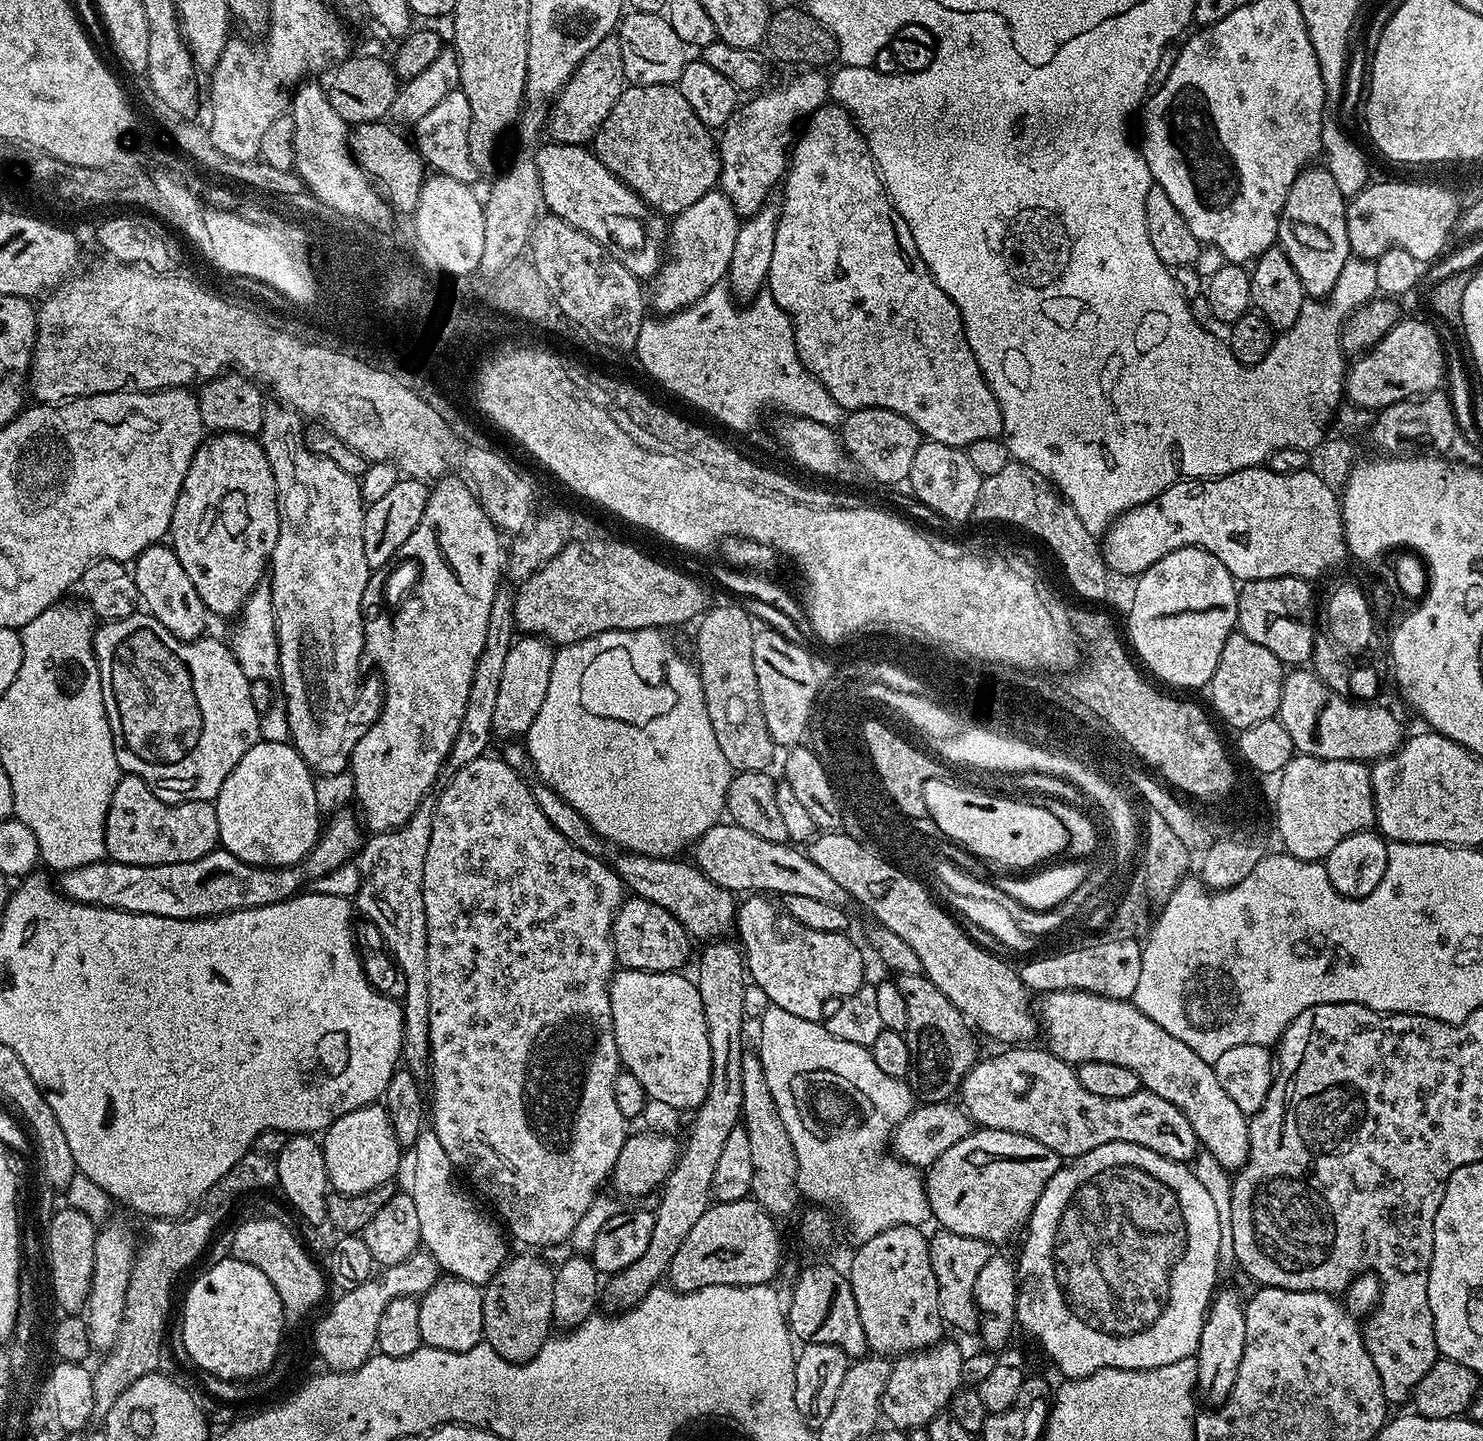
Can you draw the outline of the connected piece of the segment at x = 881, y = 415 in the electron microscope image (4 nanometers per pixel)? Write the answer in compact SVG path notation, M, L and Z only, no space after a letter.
M858 408L849 411L839 425L838 435L847 459L851 463L853 460L870 479L877 480L880 484L903 485L910 474L910 466L914 463L914 454L918 454L918 446L922 442L914 422L885 408Z

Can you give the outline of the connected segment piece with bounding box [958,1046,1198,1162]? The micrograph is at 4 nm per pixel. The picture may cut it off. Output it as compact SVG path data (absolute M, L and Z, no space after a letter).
M1036 1046L1009 1047L993 1060L981 1059L968 1071L960 1084L958 1100L972 1119L973 1125L1021 1132L1024 1136L1042 1142L1042 1146L1050 1146L1050 1150L1054 1150L1062 1158L1075 1158L1090 1150L1098 1150L1098 1146L1126 1142L1154 1150L1154 1154L1162 1154L1162 1158L1181 1162L1195 1160L1198 1141L1190 1122L1182 1114L1182 1110L1178 1110L1178 1106L1147 1090L1130 1094L1130 1098L1098 1098L1098 1094L1090 1094L1090 1090L1082 1086L1073 1065L1049 1052L1047 1047L1032 1047Z

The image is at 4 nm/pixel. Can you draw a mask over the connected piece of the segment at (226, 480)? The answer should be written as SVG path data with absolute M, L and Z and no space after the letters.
M243 432L209 435L194 454L190 470L186 470L172 515L170 547L178 562L182 562L182 570L186 570L190 582L194 582L198 598L202 598L213 617L235 617L248 596L265 579L272 551L278 542L279 529L280 503L276 500L276 483L259 439Z

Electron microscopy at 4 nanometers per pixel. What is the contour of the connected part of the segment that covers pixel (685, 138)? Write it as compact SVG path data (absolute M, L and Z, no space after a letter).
M634 84L625 87L623 94L614 102L614 110L610 110L610 118L600 127L594 141L596 157L622 181L627 188L634 190L642 199L665 217L671 218L686 210L686 206L694 206L702 194L713 191L720 179L720 157L718 144L713 133L690 110L690 102L682 98L679 87L671 84L658 86L642 86Z

